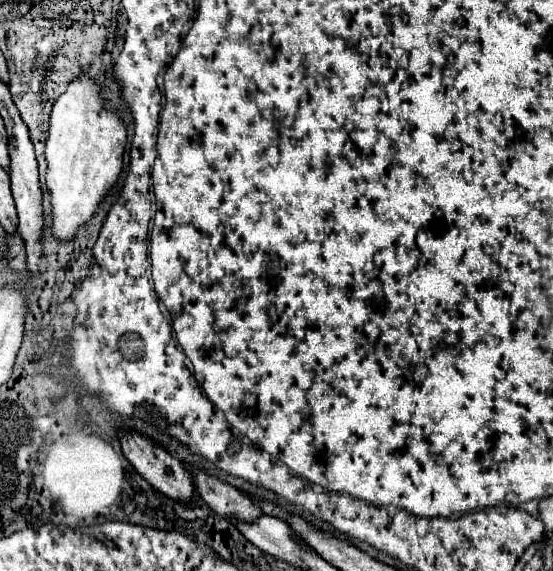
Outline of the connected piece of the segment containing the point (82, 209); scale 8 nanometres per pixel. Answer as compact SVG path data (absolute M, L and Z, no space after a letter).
M82 71L66 91L54 101L50 111L50 125L48 125L48 137L44 143L44 155L46 155L46 185L50 191L50 205L52 205L52 225L50 235L58 243L70 243L78 229L88 223L96 211L98 205L104 201L104 197L110 193L114 183L118 181L122 173L122 161L124 161L124 147L126 147L126 125L116 109L108 109L102 99L102 89L92 77L90 71Z

